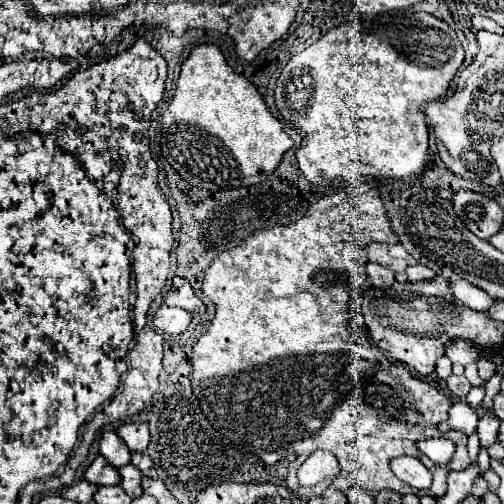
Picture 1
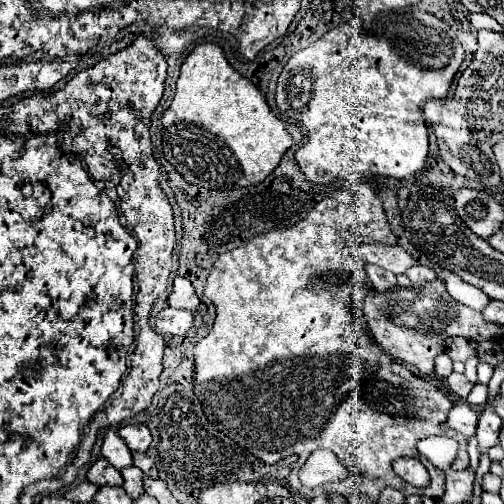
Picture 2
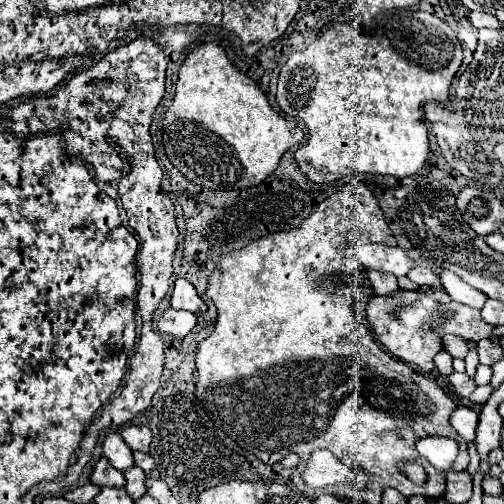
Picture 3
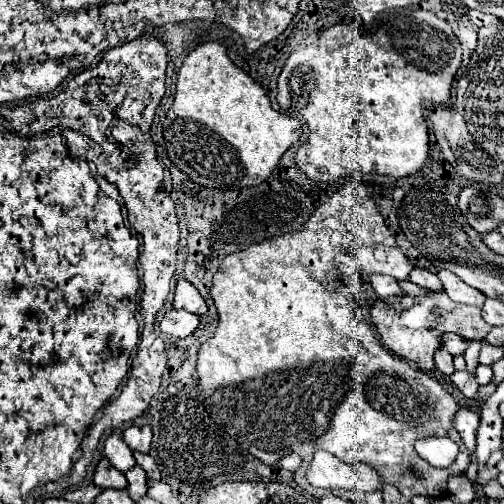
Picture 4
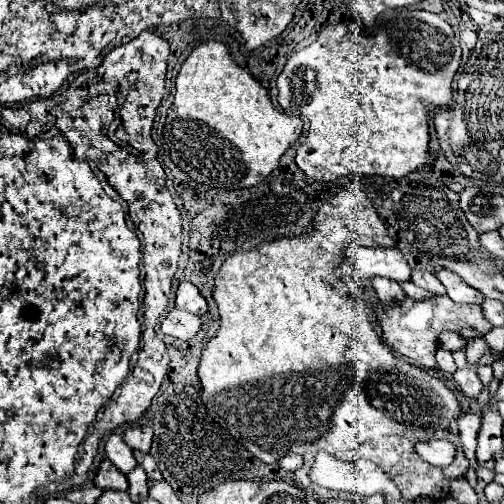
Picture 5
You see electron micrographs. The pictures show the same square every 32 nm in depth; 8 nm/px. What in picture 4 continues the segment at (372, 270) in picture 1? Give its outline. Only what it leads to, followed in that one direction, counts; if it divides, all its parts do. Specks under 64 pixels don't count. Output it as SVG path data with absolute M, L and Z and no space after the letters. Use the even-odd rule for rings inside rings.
M370 276L370 282L380 300L386 300L390 296L402 296L402 288L390 276Z

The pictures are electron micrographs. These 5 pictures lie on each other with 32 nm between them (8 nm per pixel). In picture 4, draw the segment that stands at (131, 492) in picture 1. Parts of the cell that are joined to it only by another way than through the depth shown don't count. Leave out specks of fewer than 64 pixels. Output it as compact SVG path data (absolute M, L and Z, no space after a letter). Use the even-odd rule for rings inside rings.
M134 466L132 470L128 470L126 472L126 480L128 480L128 488L126 490L128 490L128 494L130 494L130 498L134 502L138 502L140 498L146 496L146 490L148 490L146 472L140 466Z

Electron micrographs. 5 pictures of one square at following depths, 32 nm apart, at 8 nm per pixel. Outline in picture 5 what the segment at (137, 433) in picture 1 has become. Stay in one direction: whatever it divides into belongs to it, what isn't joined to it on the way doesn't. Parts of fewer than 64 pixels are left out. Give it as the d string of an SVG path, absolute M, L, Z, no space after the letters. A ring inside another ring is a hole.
M136 426L136 428L128 428L124 434L124 440L130 448L140 450L140 452L150 452L152 446L152 426Z

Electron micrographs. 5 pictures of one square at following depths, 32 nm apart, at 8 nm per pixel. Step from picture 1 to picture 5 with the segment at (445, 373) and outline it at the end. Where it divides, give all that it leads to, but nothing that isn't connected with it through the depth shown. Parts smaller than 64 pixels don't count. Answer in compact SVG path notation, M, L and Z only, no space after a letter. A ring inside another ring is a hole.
M440 348L438 352L436 352L436 362L438 362L438 368L440 370L444 370L444 372L448 372L448 374L454 374L458 368L456 368L456 362L454 362L454 358L452 358L452 352L448 352L448 350L444 350L444 348Z

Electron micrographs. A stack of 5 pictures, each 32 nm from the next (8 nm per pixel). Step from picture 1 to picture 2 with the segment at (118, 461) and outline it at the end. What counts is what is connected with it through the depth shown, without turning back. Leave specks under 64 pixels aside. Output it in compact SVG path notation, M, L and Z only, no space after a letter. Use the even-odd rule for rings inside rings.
M108 430L104 434L104 442L102 442L102 456L118 470L124 470L128 466L132 466L132 452L130 448L124 444L124 440L120 440L118 432Z

